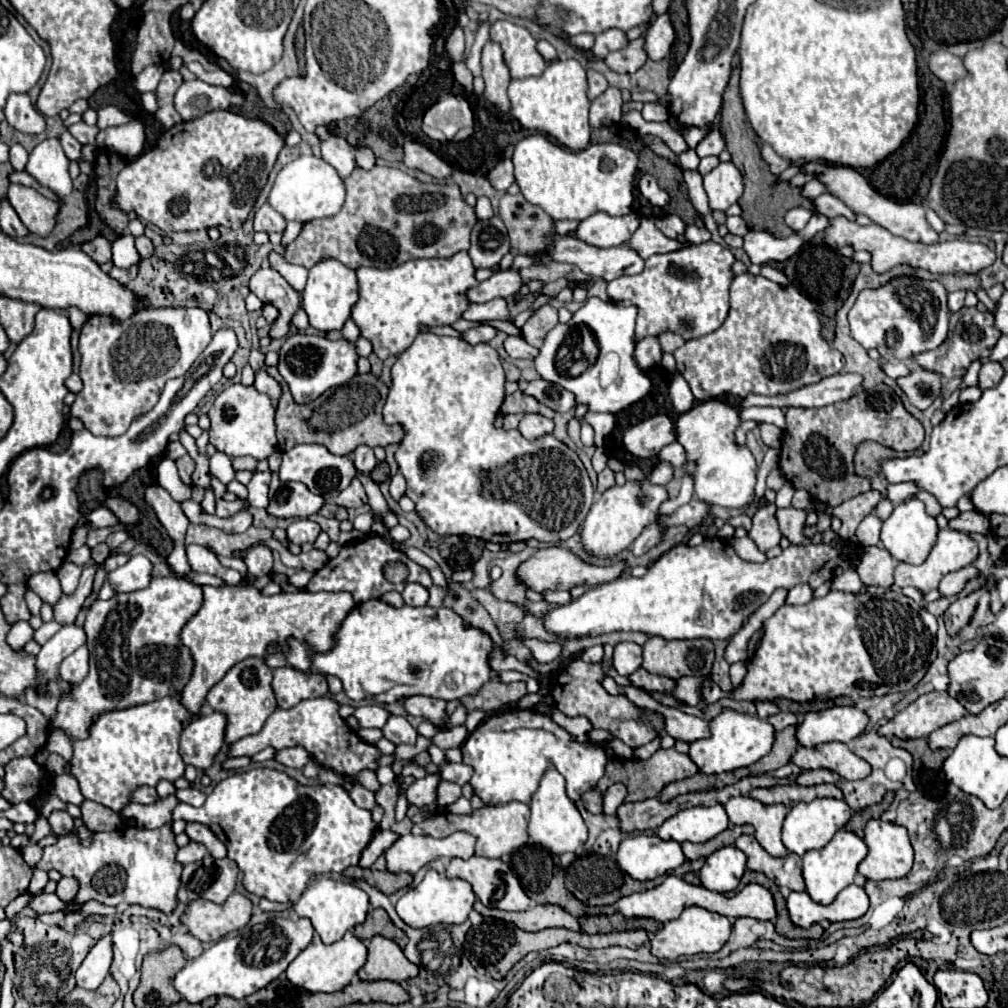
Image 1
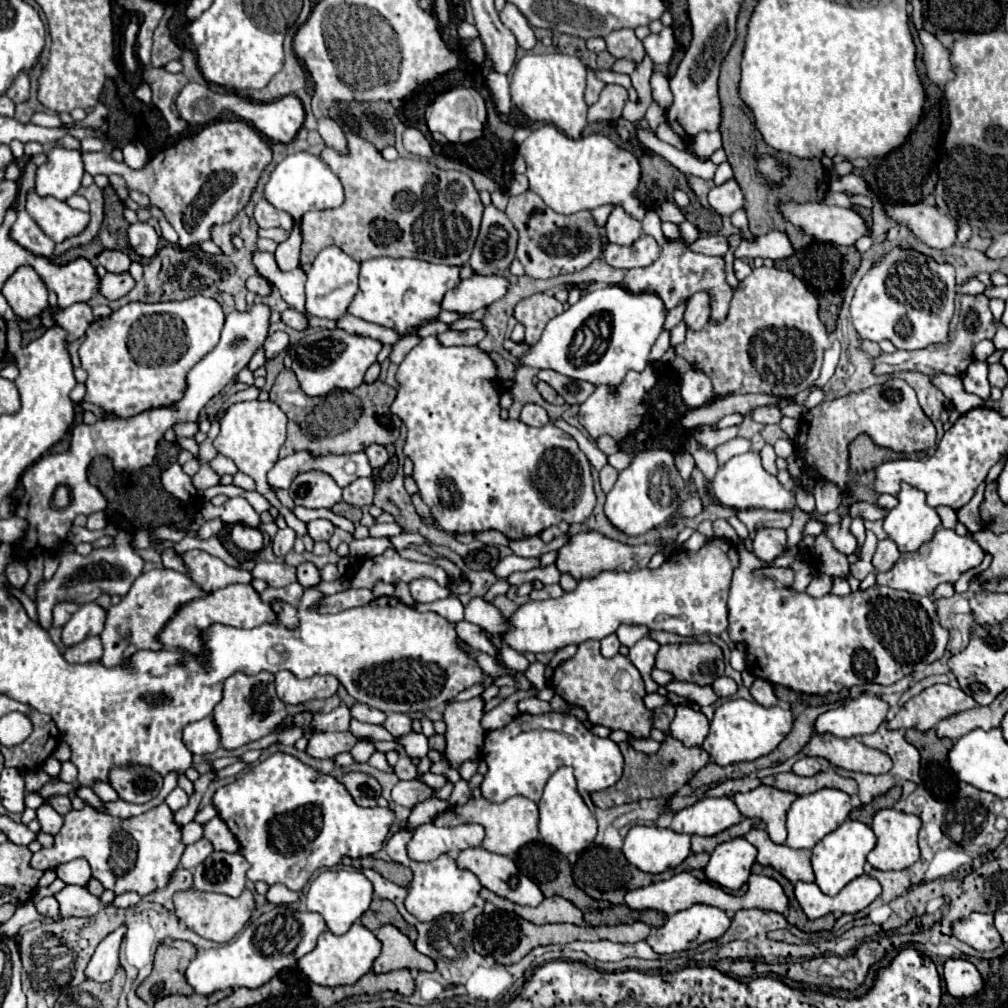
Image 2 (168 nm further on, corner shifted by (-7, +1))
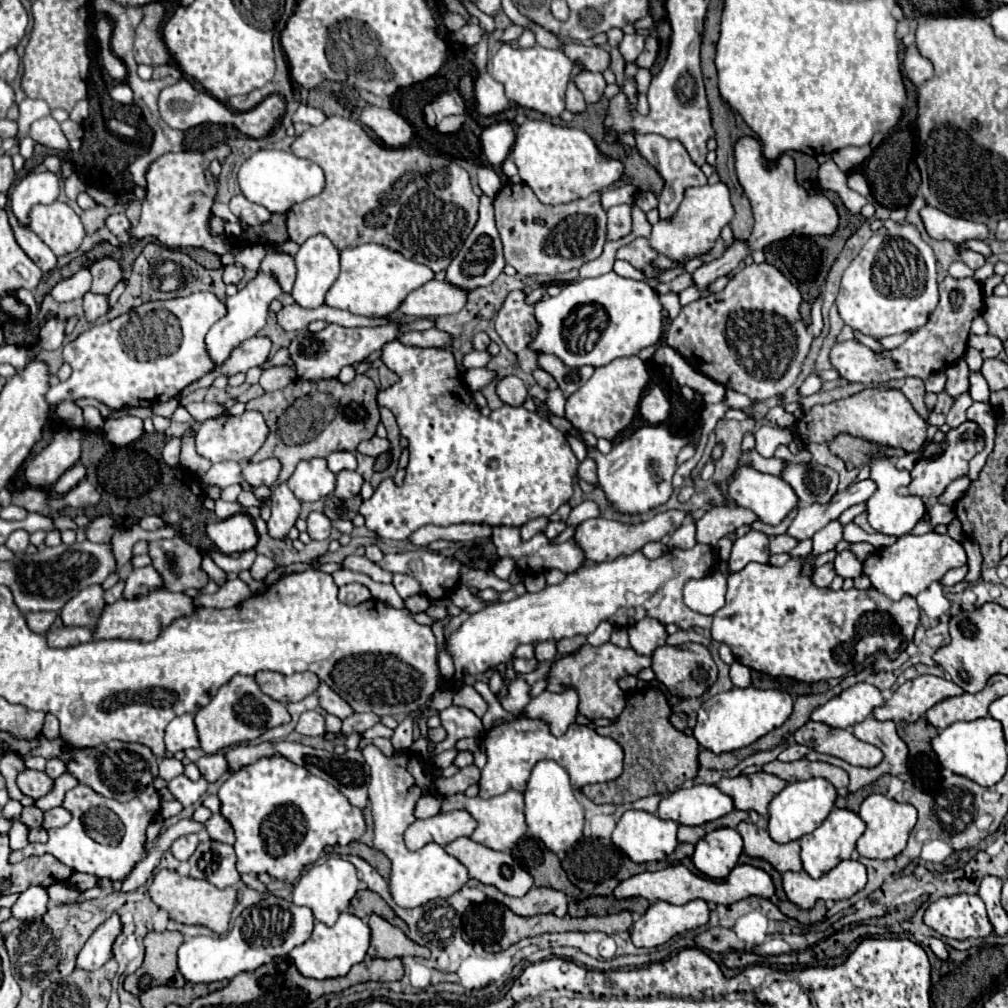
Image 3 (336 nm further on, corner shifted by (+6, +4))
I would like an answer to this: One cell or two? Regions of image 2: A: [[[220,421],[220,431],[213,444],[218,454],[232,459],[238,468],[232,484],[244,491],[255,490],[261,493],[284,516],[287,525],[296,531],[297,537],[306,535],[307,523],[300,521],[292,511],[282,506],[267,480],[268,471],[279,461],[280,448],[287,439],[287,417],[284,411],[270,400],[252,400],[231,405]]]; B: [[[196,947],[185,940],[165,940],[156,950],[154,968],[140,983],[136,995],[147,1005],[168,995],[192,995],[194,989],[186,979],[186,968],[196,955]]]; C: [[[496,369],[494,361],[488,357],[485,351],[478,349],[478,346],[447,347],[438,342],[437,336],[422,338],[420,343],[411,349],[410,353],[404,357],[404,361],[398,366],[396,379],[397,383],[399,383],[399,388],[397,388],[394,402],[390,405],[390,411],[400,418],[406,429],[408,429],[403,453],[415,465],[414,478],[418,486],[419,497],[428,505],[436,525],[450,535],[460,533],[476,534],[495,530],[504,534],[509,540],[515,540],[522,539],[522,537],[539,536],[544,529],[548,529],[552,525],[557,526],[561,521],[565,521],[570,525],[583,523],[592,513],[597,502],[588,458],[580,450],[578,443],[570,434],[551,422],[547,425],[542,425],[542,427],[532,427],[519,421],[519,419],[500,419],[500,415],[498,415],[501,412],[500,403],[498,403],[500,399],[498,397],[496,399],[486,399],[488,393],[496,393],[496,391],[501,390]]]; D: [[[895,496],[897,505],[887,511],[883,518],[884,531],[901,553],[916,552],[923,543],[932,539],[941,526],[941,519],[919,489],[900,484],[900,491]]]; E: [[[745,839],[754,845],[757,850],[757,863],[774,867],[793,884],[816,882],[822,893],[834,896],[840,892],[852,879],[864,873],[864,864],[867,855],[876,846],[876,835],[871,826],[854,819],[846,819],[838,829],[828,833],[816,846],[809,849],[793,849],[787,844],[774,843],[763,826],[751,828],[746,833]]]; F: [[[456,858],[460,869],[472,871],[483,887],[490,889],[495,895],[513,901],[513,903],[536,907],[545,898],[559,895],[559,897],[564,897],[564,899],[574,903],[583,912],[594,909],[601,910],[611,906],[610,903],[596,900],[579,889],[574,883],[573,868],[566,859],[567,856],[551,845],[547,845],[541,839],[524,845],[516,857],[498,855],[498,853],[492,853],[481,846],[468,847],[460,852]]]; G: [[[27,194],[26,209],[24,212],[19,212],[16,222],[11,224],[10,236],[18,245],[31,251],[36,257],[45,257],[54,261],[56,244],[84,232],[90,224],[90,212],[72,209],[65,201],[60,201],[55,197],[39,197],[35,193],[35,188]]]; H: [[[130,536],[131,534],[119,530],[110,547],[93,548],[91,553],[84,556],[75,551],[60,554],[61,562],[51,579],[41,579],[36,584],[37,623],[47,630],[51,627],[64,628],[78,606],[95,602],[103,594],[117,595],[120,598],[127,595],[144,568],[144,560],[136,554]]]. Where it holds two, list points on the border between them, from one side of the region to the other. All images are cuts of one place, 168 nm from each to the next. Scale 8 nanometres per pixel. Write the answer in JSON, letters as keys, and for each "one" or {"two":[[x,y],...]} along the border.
{"A":{"two":[[238,472],[247,474],[254,481],[255,489]]},"B":"one","C":"one","D":"one","E":{"two":[[811,850],[810,863],[815,881]]},"F":{"two":[[514,857],[513,859],[518,869],[538,885],[545,897]]},"G":{"two":[[23,212],[26,212],[57,243]]},"H":{"two":[[79,605],[71,601],[58,602],[52,609],[51,626]]}}

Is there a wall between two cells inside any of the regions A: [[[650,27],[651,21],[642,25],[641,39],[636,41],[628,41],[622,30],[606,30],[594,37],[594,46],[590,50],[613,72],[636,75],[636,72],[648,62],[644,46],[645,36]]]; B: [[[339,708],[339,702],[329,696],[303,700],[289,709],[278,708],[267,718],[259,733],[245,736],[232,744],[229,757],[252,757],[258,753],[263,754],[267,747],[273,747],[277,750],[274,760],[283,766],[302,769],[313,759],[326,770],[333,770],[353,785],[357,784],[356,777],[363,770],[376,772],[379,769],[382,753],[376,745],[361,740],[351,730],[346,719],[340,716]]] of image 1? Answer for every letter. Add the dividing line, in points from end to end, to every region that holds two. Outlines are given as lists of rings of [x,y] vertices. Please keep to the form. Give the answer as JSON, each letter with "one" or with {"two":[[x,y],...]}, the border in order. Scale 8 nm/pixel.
{"A":{"two":[[628,41],[622,47],[614,49],[602,59]]},"B":{"two":[[277,750],[279,748],[299,746],[311,758]]}}

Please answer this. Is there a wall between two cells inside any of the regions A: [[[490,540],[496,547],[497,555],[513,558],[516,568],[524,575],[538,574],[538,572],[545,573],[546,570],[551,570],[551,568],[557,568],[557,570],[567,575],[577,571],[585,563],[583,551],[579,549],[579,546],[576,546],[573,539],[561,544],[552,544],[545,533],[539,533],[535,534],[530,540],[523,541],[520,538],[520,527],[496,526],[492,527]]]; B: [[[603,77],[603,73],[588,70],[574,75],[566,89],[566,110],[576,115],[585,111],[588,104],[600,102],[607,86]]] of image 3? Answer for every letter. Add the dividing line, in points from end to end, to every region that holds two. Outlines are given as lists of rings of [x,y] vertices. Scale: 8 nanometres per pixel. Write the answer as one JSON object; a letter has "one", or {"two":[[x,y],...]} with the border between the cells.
{"A":"one","B":{"two":[[571,79],[581,92],[587,105]]}}

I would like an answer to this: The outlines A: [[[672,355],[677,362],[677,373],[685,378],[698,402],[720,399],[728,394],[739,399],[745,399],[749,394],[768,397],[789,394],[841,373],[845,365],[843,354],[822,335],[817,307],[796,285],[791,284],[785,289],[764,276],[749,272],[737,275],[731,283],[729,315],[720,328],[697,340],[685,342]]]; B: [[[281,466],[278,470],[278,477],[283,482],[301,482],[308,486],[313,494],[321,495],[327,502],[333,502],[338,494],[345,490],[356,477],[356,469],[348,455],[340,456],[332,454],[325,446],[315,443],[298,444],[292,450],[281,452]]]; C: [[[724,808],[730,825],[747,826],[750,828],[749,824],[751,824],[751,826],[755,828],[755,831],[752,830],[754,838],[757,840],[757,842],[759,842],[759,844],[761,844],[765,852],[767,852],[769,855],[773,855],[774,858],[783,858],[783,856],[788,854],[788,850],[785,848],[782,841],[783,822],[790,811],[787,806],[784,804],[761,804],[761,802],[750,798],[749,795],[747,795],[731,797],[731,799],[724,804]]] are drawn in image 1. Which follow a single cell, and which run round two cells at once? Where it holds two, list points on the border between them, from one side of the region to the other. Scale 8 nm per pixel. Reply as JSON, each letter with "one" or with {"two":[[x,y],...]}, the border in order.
{"A":"one","B":"one","C":"one"}

